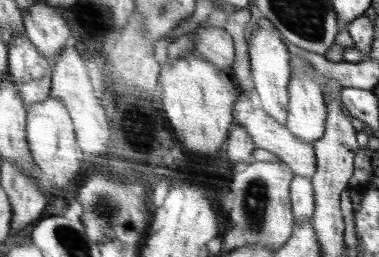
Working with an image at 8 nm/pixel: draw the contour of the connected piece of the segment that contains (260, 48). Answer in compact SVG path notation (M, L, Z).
M260 17L259 27L256 30L251 30L249 43L249 57L251 66L251 77L253 78L254 88L258 92L262 103L262 110L269 113L274 120L280 124L284 124L287 119L287 104L289 101L289 92L287 86L291 81L291 53L286 47L286 44L280 37L278 29L268 19Z

